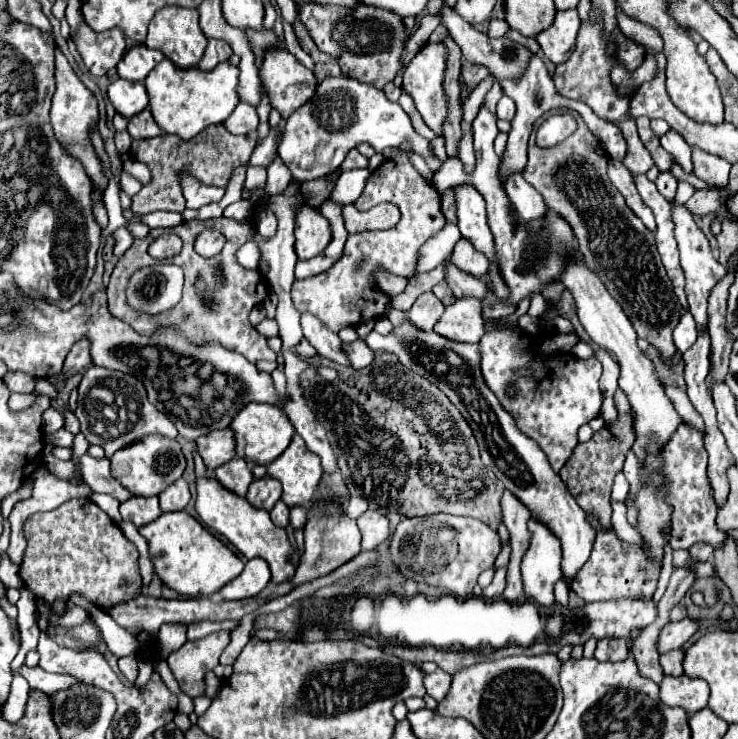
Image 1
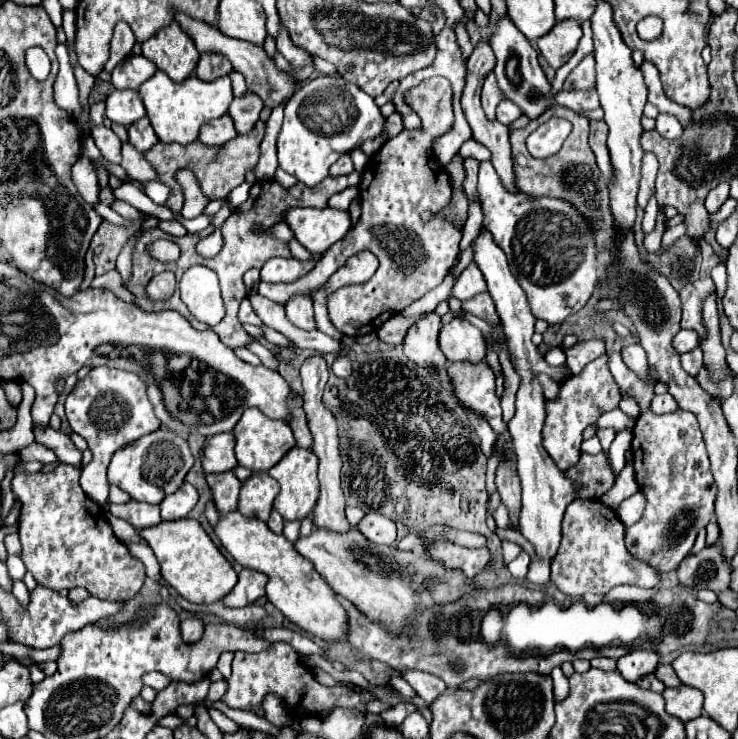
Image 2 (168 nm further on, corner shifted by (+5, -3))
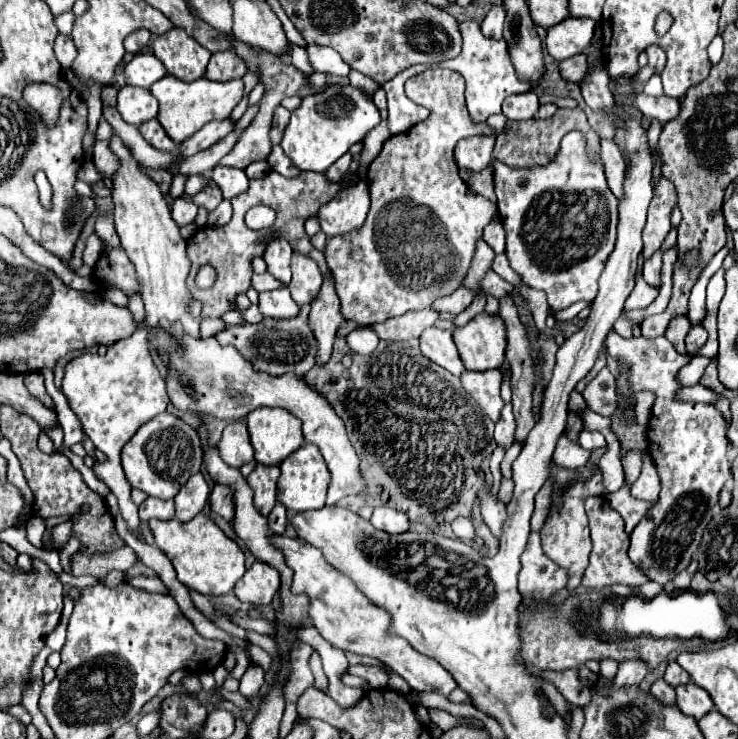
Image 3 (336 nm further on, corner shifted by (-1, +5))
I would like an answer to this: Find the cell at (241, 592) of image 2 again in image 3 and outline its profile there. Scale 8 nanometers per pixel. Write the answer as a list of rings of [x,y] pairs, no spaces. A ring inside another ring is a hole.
[[[255,561],[251,569],[247,569],[247,573],[235,585],[237,599],[255,607],[269,605],[277,591],[279,591],[279,573],[261,561]]]

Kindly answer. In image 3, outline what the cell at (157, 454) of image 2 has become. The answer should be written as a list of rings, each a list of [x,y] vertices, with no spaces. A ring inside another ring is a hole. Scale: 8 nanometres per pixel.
[[[171,413],[157,415],[155,419],[145,423],[131,437],[131,443],[127,443],[121,455],[121,465],[127,475],[127,481],[133,487],[145,491],[147,495],[159,499],[173,499],[187,483],[187,479],[201,469],[201,461],[203,451],[197,431]]]

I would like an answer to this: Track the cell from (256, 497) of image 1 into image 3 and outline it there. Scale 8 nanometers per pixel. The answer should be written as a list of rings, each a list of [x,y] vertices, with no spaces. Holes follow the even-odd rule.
[[[257,463],[257,467],[247,477],[247,483],[255,491],[255,507],[265,517],[277,503],[277,479],[279,479],[279,467],[261,463]]]

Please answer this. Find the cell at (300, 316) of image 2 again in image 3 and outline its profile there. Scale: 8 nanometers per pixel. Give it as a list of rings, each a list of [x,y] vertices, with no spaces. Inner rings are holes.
[[[293,251],[291,271],[293,271],[293,279],[289,283],[291,297],[295,299],[297,305],[311,303],[323,283],[323,275],[319,271],[319,265],[309,255]]]

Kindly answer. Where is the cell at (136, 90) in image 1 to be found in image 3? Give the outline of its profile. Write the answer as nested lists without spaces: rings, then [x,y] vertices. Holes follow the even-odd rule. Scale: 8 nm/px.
[[[125,85],[119,91],[117,109],[123,115],[125,123],[139,127],[141,123],[157,117],[157,99],[151,95],[149,89]]]

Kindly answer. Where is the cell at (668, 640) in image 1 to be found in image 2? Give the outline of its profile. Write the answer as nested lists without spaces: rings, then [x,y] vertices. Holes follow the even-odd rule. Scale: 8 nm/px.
[[[641,647],[641,649],[633,649],[631,653],[619,657],[617,669],[621,671],[621,675],[625,675],[625,679],[635,683],[641,675],[653,673],[659,659],[661,659],[661,655],[659,655],[657,647]]]

